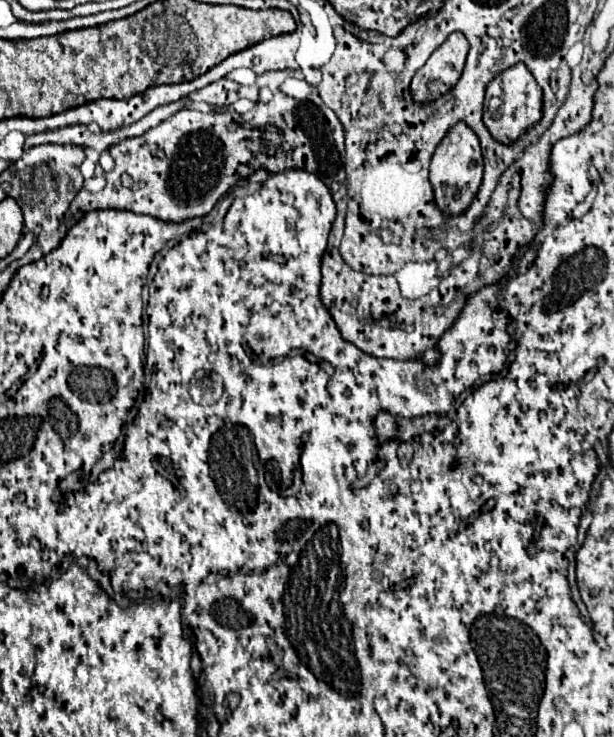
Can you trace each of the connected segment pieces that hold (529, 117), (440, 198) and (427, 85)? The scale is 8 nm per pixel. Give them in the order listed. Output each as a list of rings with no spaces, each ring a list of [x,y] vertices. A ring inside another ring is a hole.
[[[518,62],[504,72],[500,72],[488,86],[486,86],[486,110],[484,110],[484,124],[486,128],[498,138],[500,142],[514,142],[514,138],[520,138],[538,118],[542,116],[542,88],[530,74],[524,62]],[[492,96],[498,96],[502,100],[500,108],[496,112],[488,112],[488,102]]]
[[[464,122],[454,124],[436,146],[430,162],[430,182],[436,194],[436,204],[446,214],[462,214],[476,196],[482,184],[482,152],[478,136]]]
[[[452,32],[412,78],[410,88],[414,100],[430,102],[432,96],[438,98],[438,94],[446,94],[462,74],[468,48],[470,44],[466,36],[462,32]]]

